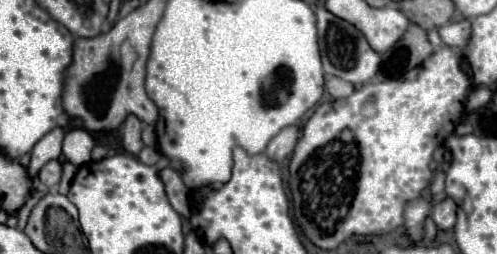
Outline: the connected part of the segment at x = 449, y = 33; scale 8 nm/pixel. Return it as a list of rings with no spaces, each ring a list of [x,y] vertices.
[[[469,20],[449,22],[449,24],[439,28],[439,36],[441,36],[443,44],[453,46],[453,48],[463,48],[465,42],[469,40],[469,34],[471,34],[471,22]]]

